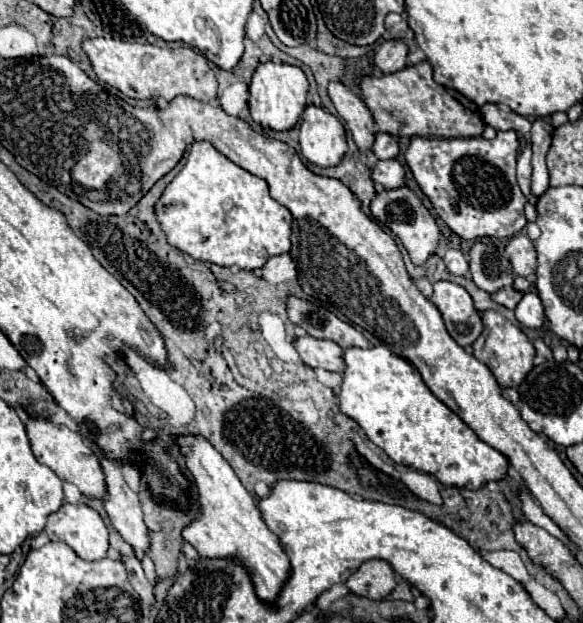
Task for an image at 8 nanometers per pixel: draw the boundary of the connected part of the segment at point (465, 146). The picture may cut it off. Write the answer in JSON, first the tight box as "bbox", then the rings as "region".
{"bbox":[406,130,527,240],"region":[[[514,130],[496,132],[494,140],[484,138],[412,138],[406,150],[406,164],[410,166],[418,186],[430,198],[436,214],[456,232],[460,238],[474,240],[482,236],[510,238],[520,232],[527,223],[524,215],[526,196],[516,182],[516,158],[520,140]]]}

